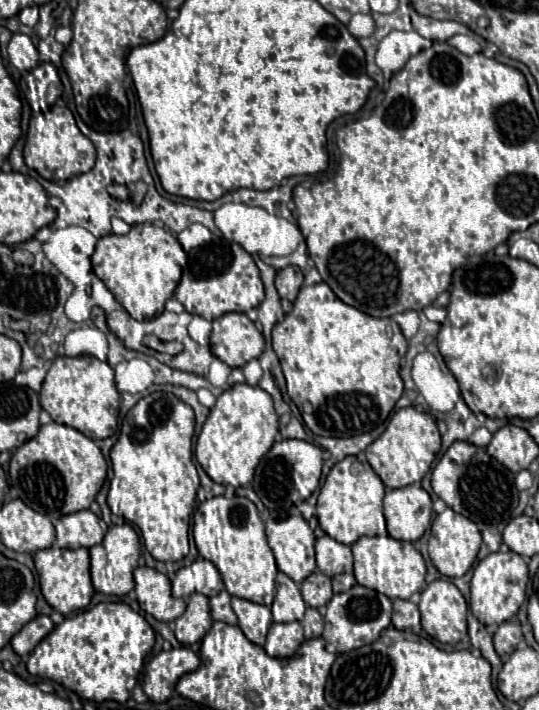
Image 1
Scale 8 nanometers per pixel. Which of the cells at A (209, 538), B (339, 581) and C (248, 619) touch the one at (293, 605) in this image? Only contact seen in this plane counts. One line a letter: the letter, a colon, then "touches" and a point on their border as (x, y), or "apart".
A: touches (276, 589)
B: apart
C: touches (271, 614)

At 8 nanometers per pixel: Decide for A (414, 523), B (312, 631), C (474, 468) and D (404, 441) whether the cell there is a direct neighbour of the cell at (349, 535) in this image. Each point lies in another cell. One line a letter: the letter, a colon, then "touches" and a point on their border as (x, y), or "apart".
A: touches (385, 520)
B: apart
C: apart
D: touches (377, 474)

